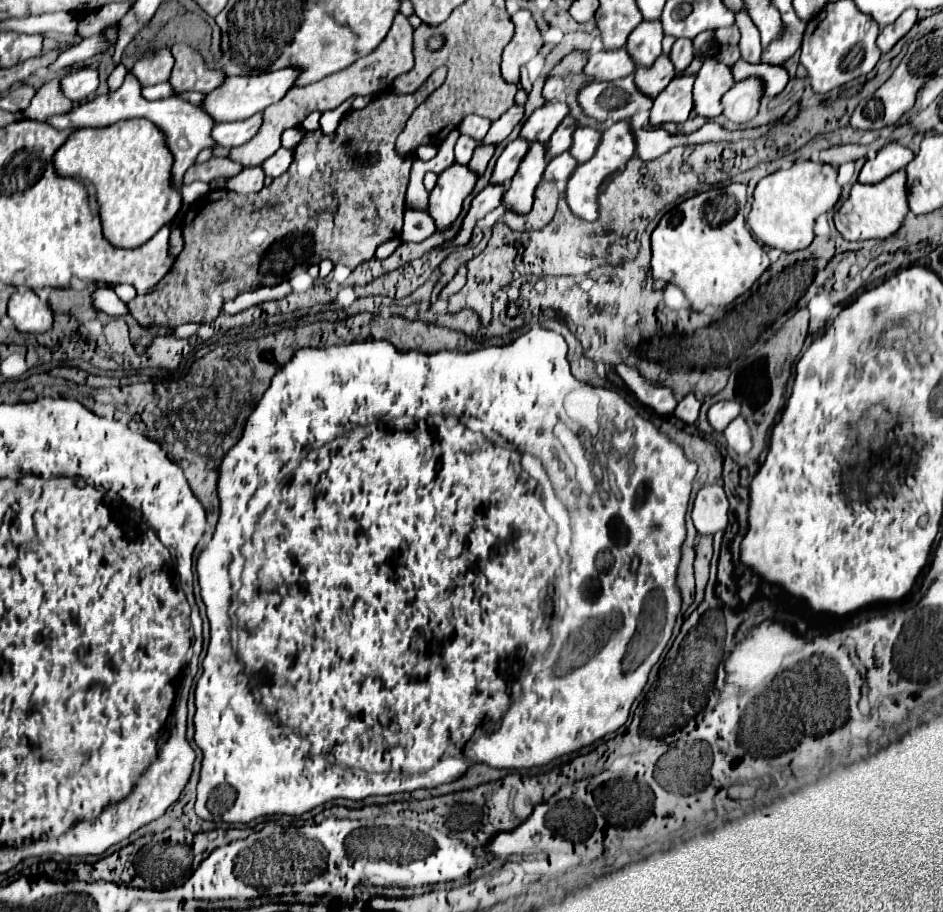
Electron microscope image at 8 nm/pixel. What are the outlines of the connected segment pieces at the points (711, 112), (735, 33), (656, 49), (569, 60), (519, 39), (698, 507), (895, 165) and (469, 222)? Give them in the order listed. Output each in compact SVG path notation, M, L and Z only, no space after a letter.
M714 58L706 60L706 66L700 68L694 84L694 110L698 116L714 118L722 114L722 96L732 88L734 76L732 68L716 62Z
M736 25L719 28L715 31L715 38L721 45L737 45L740 40L740 31Z
M652 20L652 22L642 22L638 28L628 36L626 50L632 58L636 58L638 66L652 66L654 60L662 52L662 22Z
M572 52L572 54L568 54L568 56L550 72L550 76L560 74L560 76L564 76L564 78L570 82L568 74L570 74L570 72L580 72L580 70L584 68L588 56L590 56L588 52Z
M518 10L512 22L516 32L502 54L502 78L510 84L520 84L520 68L540 52L544 40L530 10Z
M722 484L702 486L694 500L692 510L694 526L698 534L716 534L728 526L728 498Z
M890 142L880 152L876 152L872 158L866 160L858 180L862 184L876 184L876 182L888 178L890 174L906 168L912 158L914 158L914 154L906 146L902 146L898 142Z
M504 182L504 184L488 184L474 200L472 200L472 206L470 206L470 212L466 214L464 218L464 224L462 224L462 230L458 232L458 236L452 240L452 242L446 242L444 246L450 246L450 244L466 244L472 236L472 228L474 228L474 222L482 216L486 216L488 212L492 212L494 208L500 206L502 202L502 196L506 192L506 188L510 186L510 182Z

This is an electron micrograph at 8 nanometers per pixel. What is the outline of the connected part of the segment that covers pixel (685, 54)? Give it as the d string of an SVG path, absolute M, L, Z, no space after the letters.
M678 38L676 44L672 46L672 52L670 52L670 60L674 62L678 72L684 72L690 66L690 62L694 60L694 56L696 56L696 50L692 46L692 40L680 40Z

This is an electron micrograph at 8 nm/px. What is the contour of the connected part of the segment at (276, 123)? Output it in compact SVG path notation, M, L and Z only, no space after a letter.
M396 14L396 20L388 32L388 36L382 40L382 44L368 56L356 60L352 66L330 74L326 78L322 78L320 82L308 84L308 86L294 86L284 100L268 106L264 110L264 124L258 132L258 136L254 136L248 144L240 146L240 148L232 148L230 158L244 164L244 166L252 166L252 164L262 164L266 158L270 158L278 148L280 148L280 136L286 128L294 128L300 126L302 120L313 111L326 112L326 110L334 110L338 108L344 100L352 98L352 96L370 96L374 94L374 88L378 90L390 90L392 82L396 76L408 72L414 66L414 56L412 56L412 26L408 22L406 16Z

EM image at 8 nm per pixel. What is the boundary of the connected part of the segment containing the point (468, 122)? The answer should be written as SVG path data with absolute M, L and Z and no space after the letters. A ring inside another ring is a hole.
M476 114L466 116L466 118L460 122L460 126L458 126L458 130L460 130L462 134L472 136L474 140L482 140L482 138L486 136L488 128L490 128L490 120L484 118L484 116L476 116Z

